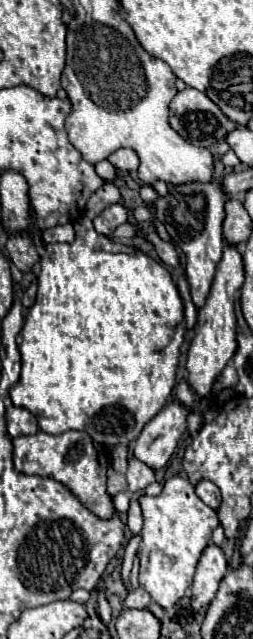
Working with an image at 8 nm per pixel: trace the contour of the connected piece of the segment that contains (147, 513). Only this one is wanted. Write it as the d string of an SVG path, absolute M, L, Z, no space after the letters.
M184 477L166 479L160 495L140 497L140 507L142 507L142 517L144 517L142 543L140 543L140 585L150 593L152 601L156 601L160 607L168 609L190 591L196 563L198 563L204 547L210 543L212 531L218 525L218 515L198 499L194 485L190 485L190 481Z

